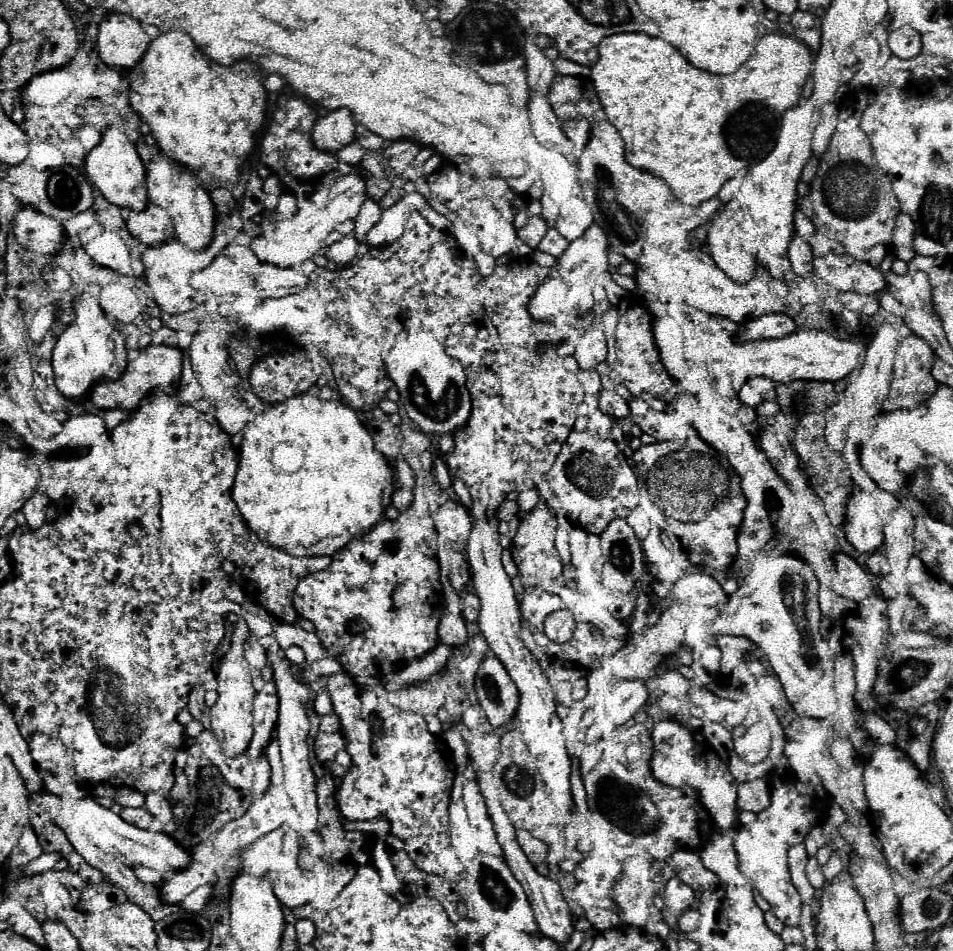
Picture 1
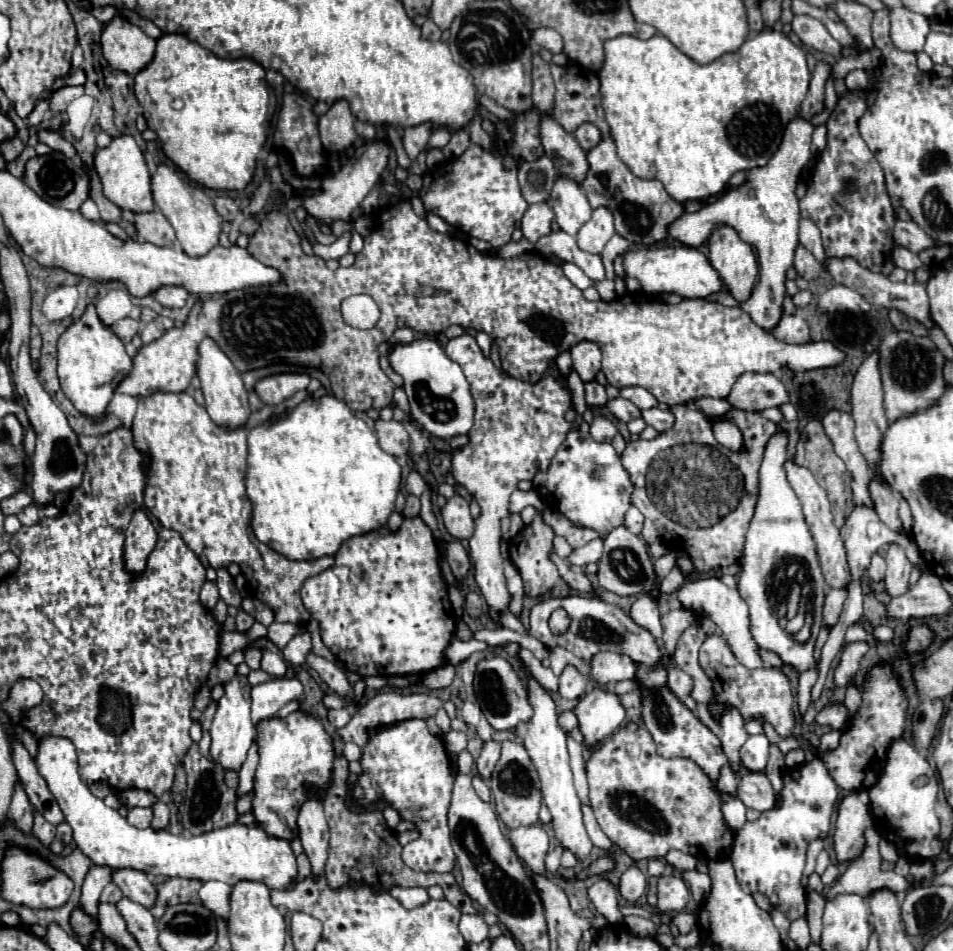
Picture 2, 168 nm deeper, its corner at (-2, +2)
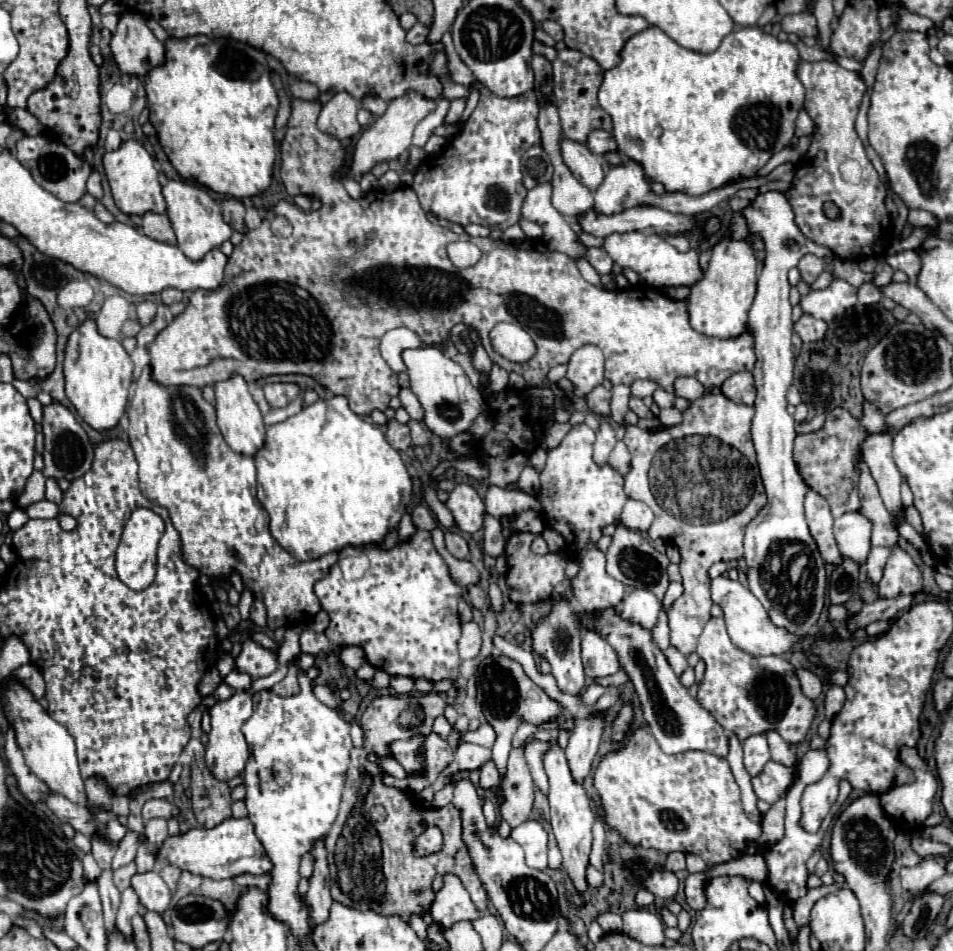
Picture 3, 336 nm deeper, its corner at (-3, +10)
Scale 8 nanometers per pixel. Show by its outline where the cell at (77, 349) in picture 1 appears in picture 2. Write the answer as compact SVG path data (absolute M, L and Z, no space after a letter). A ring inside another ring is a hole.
M87 306L81 320L73 322L59 338L57 344L57 358L59 358L59 380L65 396L71 404L85 416L93 420L101 420L107 414L107 404L115 394L119 382L131 372L131 358L125 352L123 342L113 334L109 326L105 326L95 306Z

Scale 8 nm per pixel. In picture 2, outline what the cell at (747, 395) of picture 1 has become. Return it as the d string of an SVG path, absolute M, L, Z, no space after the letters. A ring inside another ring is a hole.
M743 374L733 384L727 402L739 410L761 412L765 408L783 406L789 402L785 386L773 374Z

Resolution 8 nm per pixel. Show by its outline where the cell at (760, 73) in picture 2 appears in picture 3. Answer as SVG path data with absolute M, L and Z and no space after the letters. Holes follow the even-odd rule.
M650 26L644 32L626 40L624 48L620 50L620 58L622 58L622 62L618 66L604 72L604 82L598 92L600 106L612 118L614 140L616 140L618 152L624 154L626 158L638 162L650 180L664 184L666 192L684 192L690 196L698 196L698 194L710 192L712 188L720 188L720 184L726 184L728 180L732 180L732 176L754 176L770 160L770 156L774 152L780 152L784 146L788 146L794 136L794 122L796 122L796 116L804 104L804 90L806 90L804 84L796 76L796 68L800 64L800 54L792 42L788 42L788 40L780 42L776 36L772 36L770 32L766 32L760 26L750 26L750 28L730 32L722 40L720 48L712 54L700 54L694 50L686 50L680 44L676 44L666 32L662 32L656 26Z

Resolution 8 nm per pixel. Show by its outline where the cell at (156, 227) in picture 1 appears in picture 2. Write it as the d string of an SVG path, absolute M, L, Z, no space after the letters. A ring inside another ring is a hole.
M161 210L153 212L141 212L135 214L135 228L141 240L151 242L155 246L173 246L175 244L175 232L173 226L167 222Z

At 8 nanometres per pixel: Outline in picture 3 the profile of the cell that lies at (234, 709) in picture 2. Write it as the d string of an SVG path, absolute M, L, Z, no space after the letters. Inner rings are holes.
M234 692L228 700L216 702L210 708L212 730L208 734L208 744L206 744L206 764L218 780L230 780L230 778L242 774L242 770L248 762L248 756L250 756L246 738L242 734L242 724L250 716L252 716L252 694L248 694L248 692Z

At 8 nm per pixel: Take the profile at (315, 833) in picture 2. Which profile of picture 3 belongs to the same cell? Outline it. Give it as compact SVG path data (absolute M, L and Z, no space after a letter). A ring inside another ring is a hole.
M316 840L312 844L312 856L314 856L314 872L310 876L310 890L306 894L306 900L310 904L310 912L314 918L314 924L322 924L328 918L332 896L330 896L330 870L326 862L326 846L324 840Z

